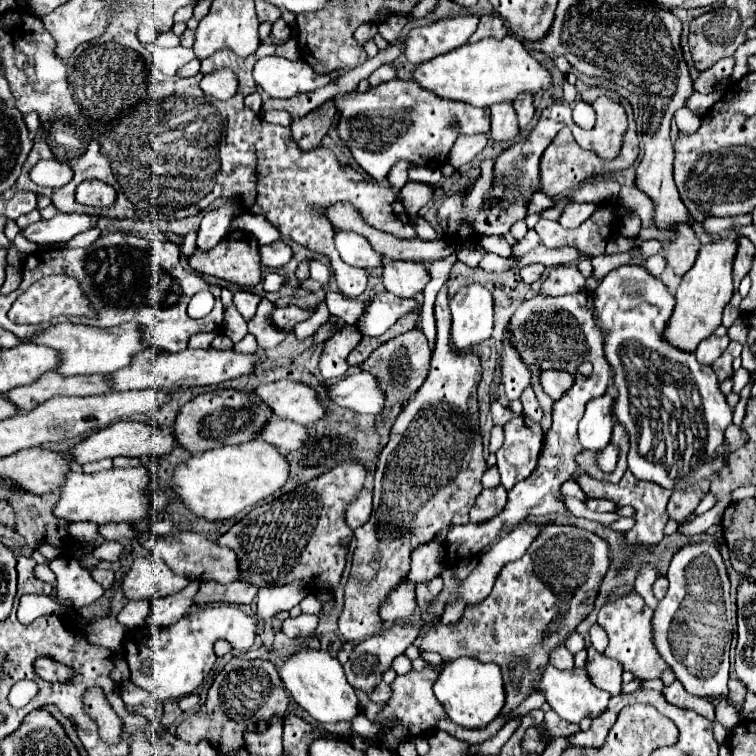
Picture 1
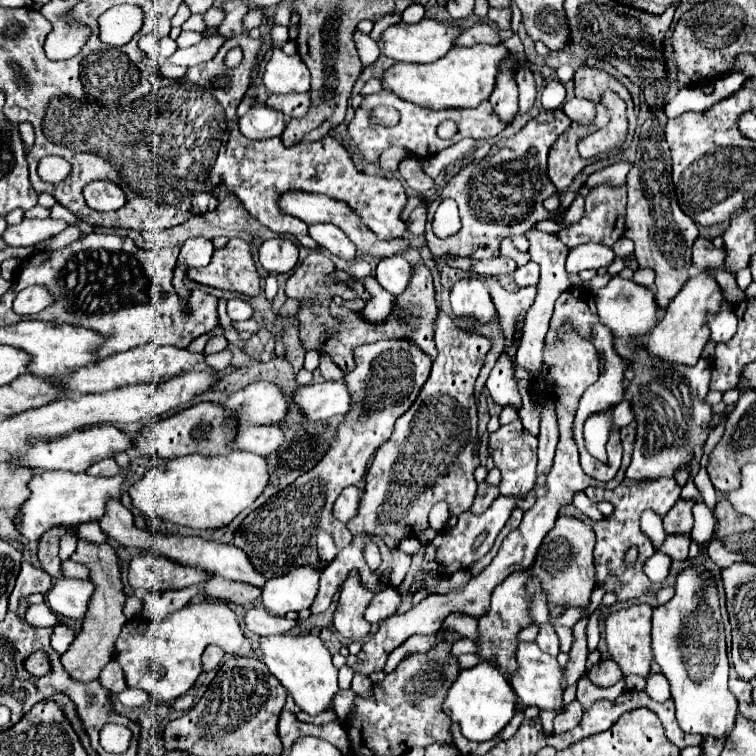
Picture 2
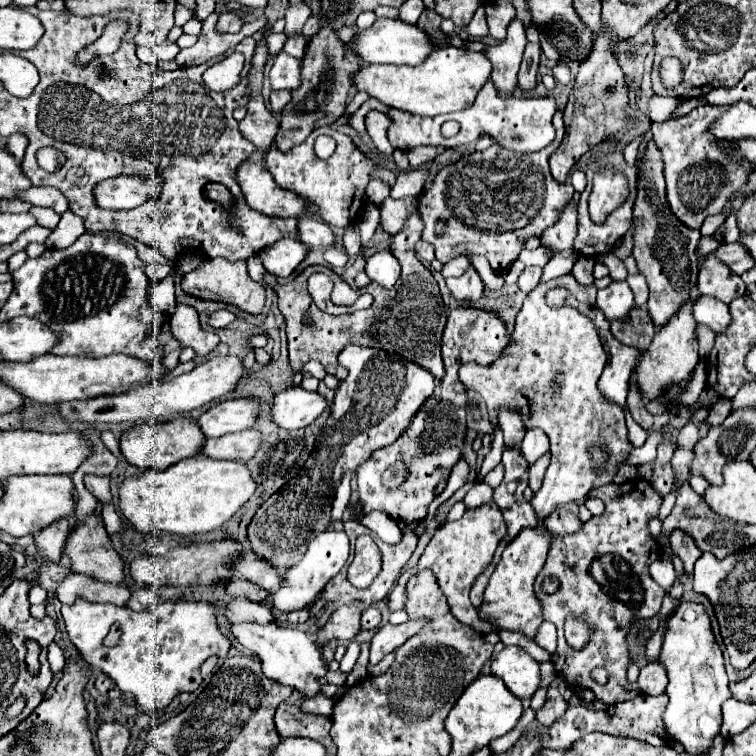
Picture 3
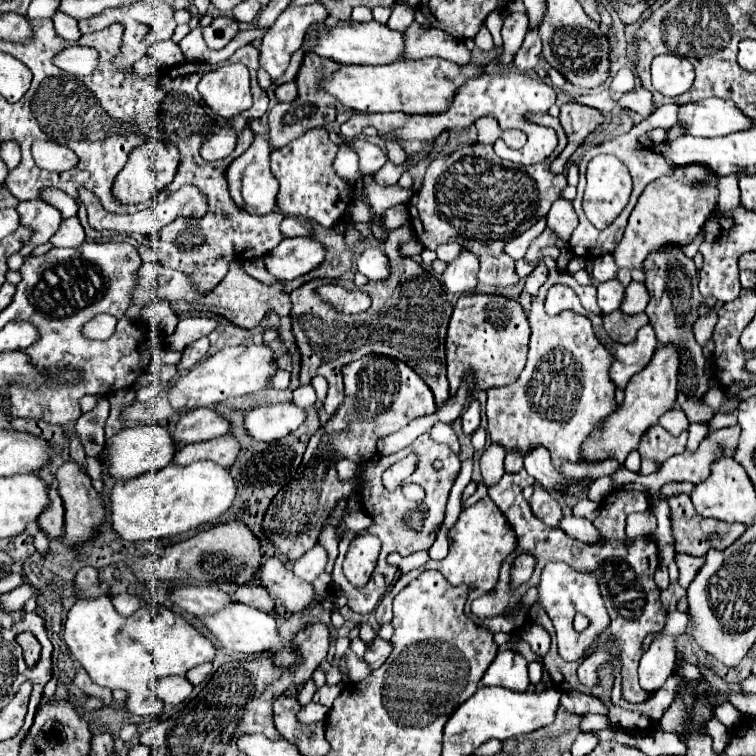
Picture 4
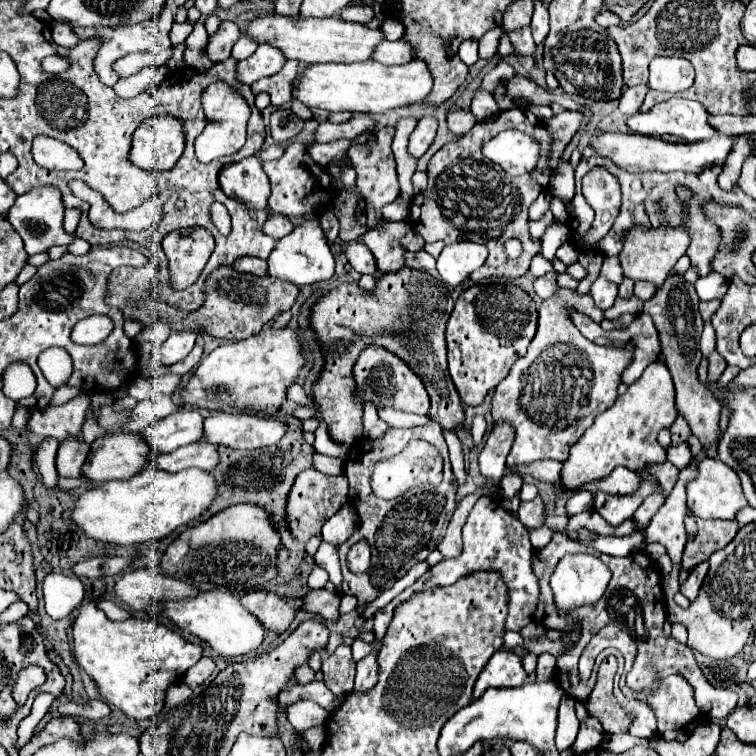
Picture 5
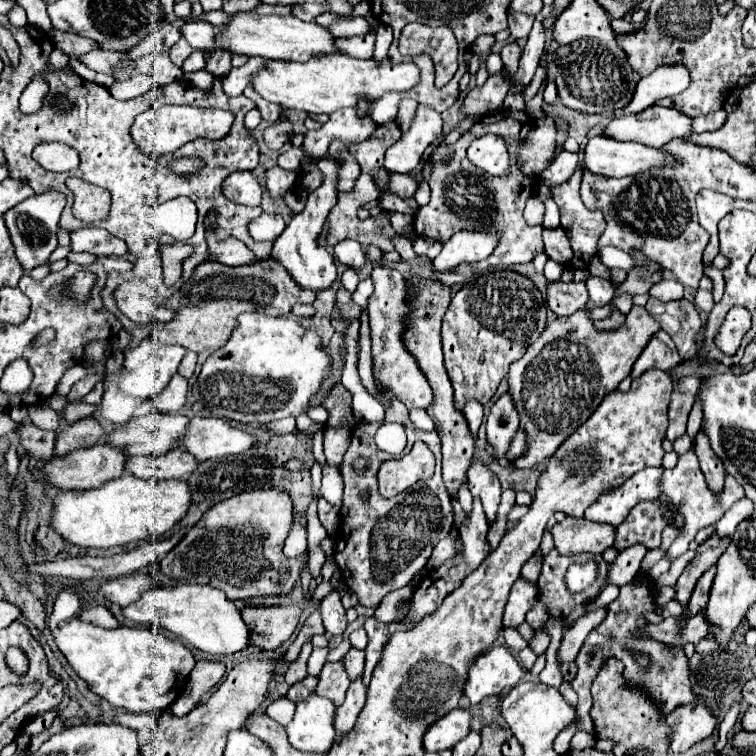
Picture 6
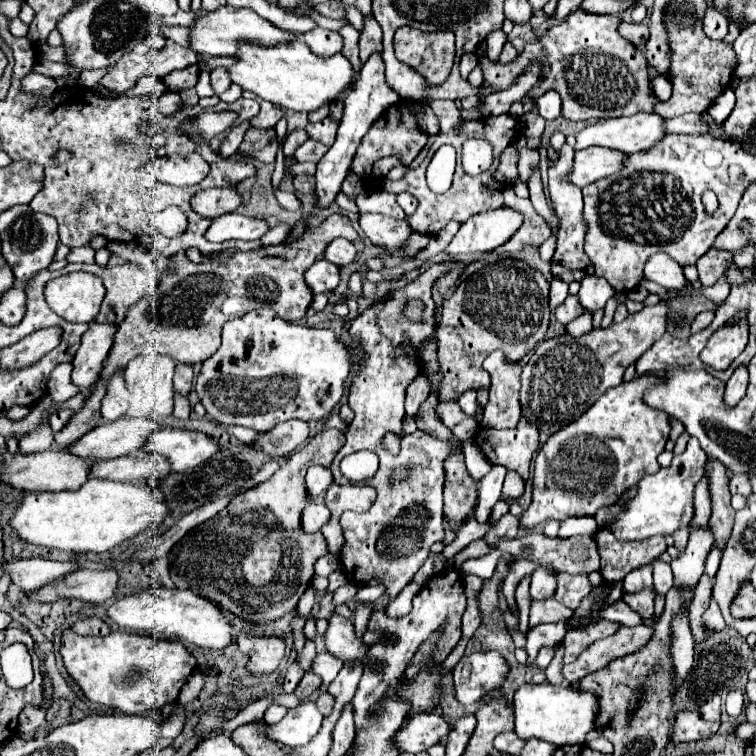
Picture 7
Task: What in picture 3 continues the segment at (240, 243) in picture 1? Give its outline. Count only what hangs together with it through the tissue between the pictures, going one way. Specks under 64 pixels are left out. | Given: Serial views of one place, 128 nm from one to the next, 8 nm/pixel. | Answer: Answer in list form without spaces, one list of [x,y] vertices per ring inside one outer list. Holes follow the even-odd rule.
[[[208,258],[204,264],[200,264],[200,268],[188,272],[182,278],[182,290],[192,296],[198,296],[198,298],[222,300],[222,302],[234,304],[240,310],[250,312],[250,314],[260,314],[262,306],[264,306],[264,286],[250,278],[246,260],[230,262],[226,258]]]

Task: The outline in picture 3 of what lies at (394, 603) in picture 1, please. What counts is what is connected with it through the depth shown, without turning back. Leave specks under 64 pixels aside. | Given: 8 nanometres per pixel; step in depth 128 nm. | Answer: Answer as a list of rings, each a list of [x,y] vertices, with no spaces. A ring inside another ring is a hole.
[[[368,606],[362,612],[362,628],[364,630],[376,630],[382,622],[382,612],[376,606]]]

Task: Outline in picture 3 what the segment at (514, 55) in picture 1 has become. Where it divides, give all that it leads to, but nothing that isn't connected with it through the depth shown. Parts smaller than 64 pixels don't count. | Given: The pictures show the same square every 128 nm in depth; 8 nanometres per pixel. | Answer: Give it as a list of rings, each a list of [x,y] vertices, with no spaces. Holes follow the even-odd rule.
[[[438,48],[420,66],[396,66],[396,64],[364,64],[354,76],[356,90],[366,90],[380,102],[420,114],[438,116],[446,112],[460,112],[472,106],[480,88],[490,80],[492,62],[484,52],[472,52],[466,48]]]

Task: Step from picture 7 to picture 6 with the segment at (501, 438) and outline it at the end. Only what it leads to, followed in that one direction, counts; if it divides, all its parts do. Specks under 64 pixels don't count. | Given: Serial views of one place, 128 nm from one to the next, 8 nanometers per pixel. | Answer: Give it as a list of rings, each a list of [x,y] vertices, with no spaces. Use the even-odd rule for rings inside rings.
[[[516,432],[516,436],[514,436],[514,440],[512,440],[512,444],[510,444],[510,450],[508,450],[508,460],[516,460],[516,456],[520,454],[524,450],[524,432]]]

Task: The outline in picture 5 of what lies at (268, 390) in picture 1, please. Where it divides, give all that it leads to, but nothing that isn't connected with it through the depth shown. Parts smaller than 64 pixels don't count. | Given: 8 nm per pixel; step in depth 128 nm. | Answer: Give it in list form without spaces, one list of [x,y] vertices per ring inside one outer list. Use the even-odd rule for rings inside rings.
[[[178,410],[142,432],[152,452],[172,452],[180,446],[200,442],[204,436],[204,416],[200,410]]]

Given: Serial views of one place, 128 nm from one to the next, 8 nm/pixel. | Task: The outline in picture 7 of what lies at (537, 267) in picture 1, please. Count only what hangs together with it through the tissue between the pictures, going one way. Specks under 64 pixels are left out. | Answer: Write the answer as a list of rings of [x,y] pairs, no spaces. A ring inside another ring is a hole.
[[[568,296],[560,306],[554,308],[554,316],[560,324],[568,324],[570,320],[578,318],[582,312],[584,312],[584,308],[582,308],[578,296]]]

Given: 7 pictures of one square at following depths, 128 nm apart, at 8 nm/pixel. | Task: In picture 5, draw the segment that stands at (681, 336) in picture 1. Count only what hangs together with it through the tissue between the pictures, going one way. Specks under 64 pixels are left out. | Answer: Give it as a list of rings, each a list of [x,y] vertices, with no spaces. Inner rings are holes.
[[[660,360],[650,364],[644,374],[628,386],[624,396],[618,396],[614,406],[596,416],[594,424],[584,436],[570,448],[570,456],[562,466],[562,484],[570,490],[580,488],[586,482],[608,476],[616,466],[640,470],[648,462],[664,462],[666,450],[658,444],[656,434],[676,420],[674,384],[668,366]]]

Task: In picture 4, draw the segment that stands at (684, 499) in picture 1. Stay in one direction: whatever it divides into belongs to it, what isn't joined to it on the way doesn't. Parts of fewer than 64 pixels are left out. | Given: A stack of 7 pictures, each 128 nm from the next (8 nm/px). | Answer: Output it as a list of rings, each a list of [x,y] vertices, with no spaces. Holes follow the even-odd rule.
[[[676,554],[676,564],[680,570],[680,586],[688,588],[688,584],[692,582],[692,578],[696,576],[696,572],[700,570],[700,564],[704,564],[704,558],[696,558],[690,554]]]

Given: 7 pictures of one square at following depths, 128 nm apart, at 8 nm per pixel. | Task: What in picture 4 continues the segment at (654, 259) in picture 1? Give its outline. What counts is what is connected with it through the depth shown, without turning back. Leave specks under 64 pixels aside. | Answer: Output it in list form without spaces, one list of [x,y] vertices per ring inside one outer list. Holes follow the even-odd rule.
[[[630,282],[628,288],[626,288],[624,304],[620,306],[620,310],[626,312],[626,314],[638,314],[638,312],[644,312],[648,300],[650,300],[650,296],[648,296],[646,286],[644,286],[642,282]]]

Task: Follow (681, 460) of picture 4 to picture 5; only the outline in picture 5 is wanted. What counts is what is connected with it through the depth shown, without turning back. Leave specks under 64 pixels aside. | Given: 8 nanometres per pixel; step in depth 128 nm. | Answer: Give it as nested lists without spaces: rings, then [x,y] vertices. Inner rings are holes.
[[[614,468],[606,478],[584,484],[584,490],[590,490],[590,492],[602,490],[606,494],[626,496],[626,494],[634,494],[640,488],[640,482],[642,482],[642,478],[636,472],[632,472],[628,468]]]

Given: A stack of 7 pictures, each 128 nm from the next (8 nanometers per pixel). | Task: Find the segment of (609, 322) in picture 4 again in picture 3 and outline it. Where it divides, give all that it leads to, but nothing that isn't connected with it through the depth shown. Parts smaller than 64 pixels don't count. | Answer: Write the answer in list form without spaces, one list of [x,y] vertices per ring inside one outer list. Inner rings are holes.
[[[634,308],[630,312],[630,322],[620,322],[620,320],[612,322],[612,334],[620,336],[624,344],[636,346],[642,352],[648,348],[654,332],[656,326],[646,308]]]

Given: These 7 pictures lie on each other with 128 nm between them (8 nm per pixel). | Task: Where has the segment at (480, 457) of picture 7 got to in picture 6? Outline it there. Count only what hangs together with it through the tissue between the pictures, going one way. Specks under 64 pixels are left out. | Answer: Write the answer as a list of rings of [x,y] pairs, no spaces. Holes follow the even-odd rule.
[[[474,462],[468,468],[468,488],[474,496],[478,496],[482,500],[488,522],[492,524],[496,518],[496,510],[498,510],[500,494],[502,494],[498,478],[482,462]]]

